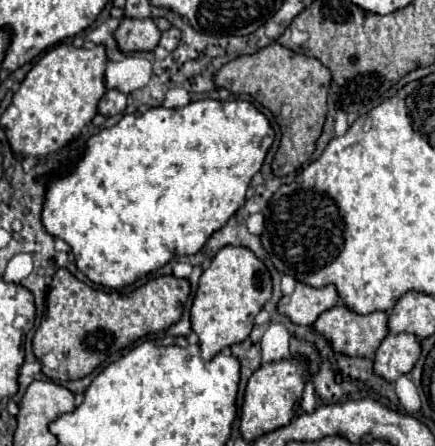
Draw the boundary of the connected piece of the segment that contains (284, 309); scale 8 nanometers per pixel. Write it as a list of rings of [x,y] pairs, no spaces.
[[[298,282],[296,290],[288,296],[282,296],[276,310],[284,316],[288,316],[294,324],[310,326],[314,320],[328,308],[338,304],[338,292],[334,286],[324,288],[312,288],[308,284]]]

